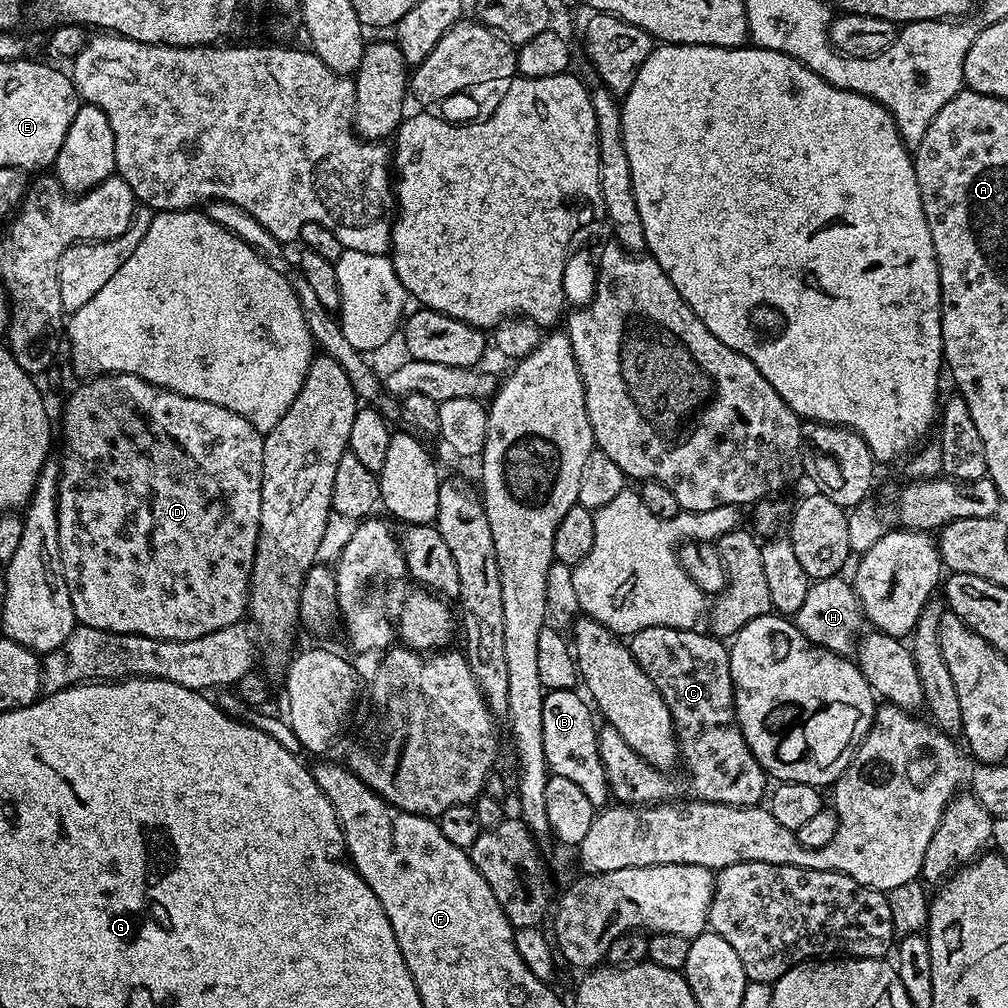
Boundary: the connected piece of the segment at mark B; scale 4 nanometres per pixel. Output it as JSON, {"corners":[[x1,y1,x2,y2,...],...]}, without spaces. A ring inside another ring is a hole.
{"corners":[[567,688,566,690,551,690,545,695,542,706,544,753,549,769,555,775,570,778,570,782,575,782,581,788,582,794,590,798,593,809,600,810,609,803,610,787,604,763,600,757,597,717,589,701,583,695,580,697,578,693,579,691]]}

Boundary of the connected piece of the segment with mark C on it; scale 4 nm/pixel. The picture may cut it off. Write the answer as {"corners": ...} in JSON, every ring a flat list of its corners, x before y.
{"corners":[[650,626,638,630,630,638,632,656,638,666,654,682,670,710,672,724,676,727,678,750,689,772,692,788,699,801,729,804,732,807,755,807,766,794,767,775,745,741,736,720,735,692,728,665,729,647,723,639,695,629]]}

